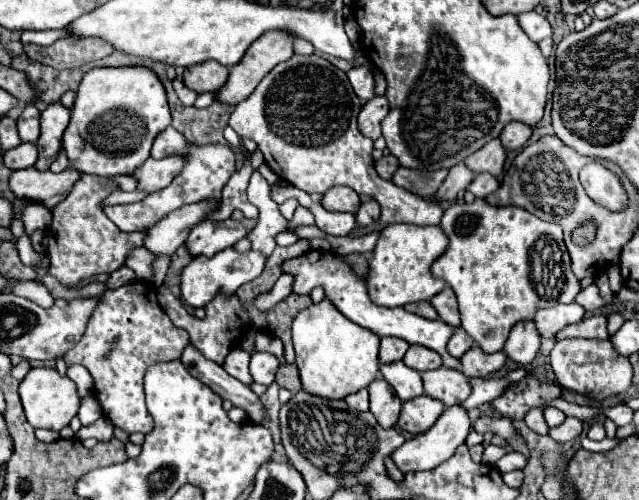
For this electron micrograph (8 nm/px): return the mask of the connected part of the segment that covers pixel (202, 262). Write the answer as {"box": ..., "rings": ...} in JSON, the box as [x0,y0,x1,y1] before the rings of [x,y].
{"box":[181,248,265,308],"rings":[[[225,248],[223,252],[217,252],[215,256],[195,256],[191,258],[191,262],[181,270],[181,298],[191,306],[191,308],[203,308],[207,302],[211,302],[215,298],[215,294],[219,290],[223,290],[225,294],[235,294],[235,290],[245,284],[251,282],[253,278],[257,278],[263,272],[265,260],[259,252],[237,252],[235,248]]]}

